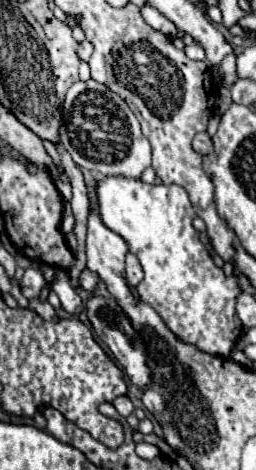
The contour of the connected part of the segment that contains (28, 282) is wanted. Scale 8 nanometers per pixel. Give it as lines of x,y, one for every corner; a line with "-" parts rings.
28,267
24,271
24,277
20,281
20,287
22,287
22,295
26,299
32,299
32,297
38,297
40,289
44,287
44,279
42,279
42,273
34,267

